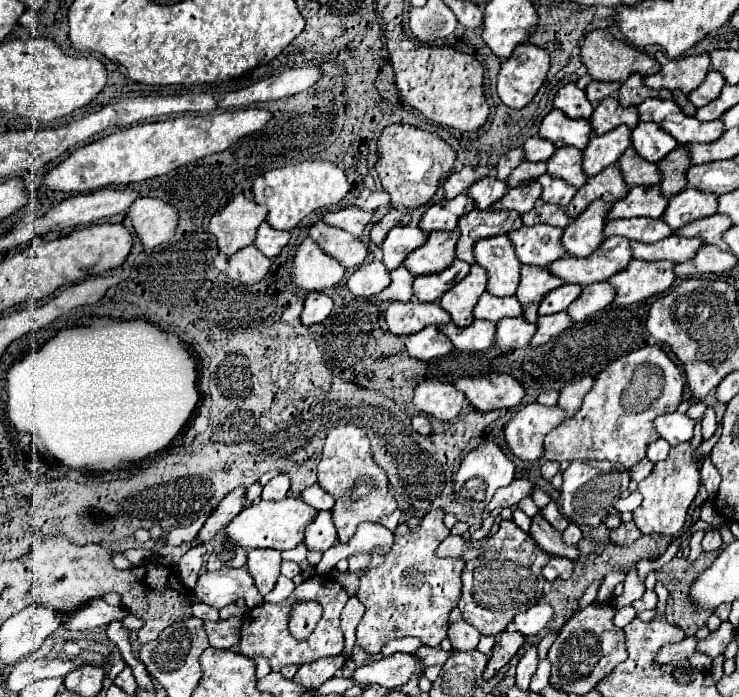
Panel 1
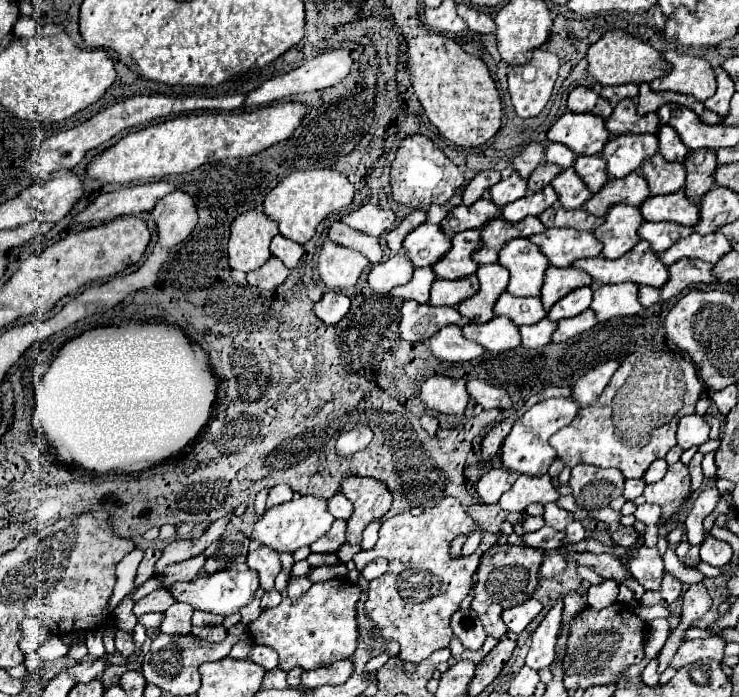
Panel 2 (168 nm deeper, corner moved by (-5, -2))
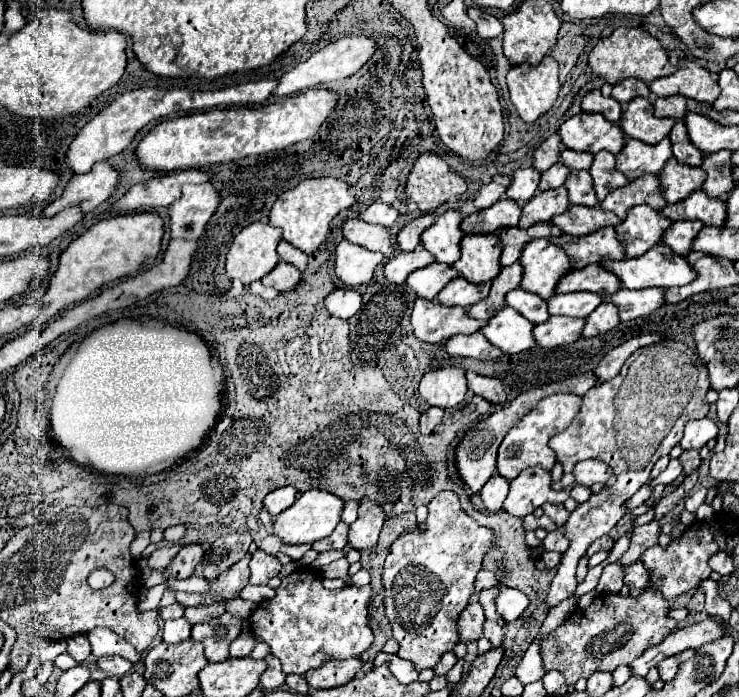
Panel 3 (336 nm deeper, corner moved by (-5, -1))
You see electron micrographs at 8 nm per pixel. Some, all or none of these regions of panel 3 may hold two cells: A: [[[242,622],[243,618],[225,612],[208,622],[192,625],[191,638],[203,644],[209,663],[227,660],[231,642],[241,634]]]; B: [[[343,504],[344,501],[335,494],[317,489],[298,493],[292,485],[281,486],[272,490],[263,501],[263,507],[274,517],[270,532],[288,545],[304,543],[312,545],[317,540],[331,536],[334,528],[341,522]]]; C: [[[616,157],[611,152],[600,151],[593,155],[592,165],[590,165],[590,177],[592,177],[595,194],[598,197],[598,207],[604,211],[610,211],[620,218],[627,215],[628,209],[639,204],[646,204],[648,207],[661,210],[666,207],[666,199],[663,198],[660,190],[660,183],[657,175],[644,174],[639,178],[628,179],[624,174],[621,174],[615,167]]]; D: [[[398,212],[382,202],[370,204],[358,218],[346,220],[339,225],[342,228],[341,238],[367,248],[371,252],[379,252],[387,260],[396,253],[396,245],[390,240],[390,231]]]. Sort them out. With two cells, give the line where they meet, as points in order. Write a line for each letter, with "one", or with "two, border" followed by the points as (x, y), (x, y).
A: one
B: two, border (299, 493), (296, 499), (274, 518)
C: two, border (629, 179), (624, 185), (616, 187), (599, 201)
D: two, border (358, 218), (367, 223), (382, 225), (385, 228)

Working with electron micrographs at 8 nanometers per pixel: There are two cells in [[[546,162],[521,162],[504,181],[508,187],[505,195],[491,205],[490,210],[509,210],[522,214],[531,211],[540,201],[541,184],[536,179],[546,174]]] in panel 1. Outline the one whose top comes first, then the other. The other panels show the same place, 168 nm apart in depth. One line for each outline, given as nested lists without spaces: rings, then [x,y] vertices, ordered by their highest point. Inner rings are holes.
[[[521,162],[518,167],[515,167],[514,171],[507,176],[504,181],[508,188],[521,187],[527,182],[535,181],[541,175],[546,174],[547,164],[546,162]]]
[[[536,180],[527,182],[521,187],[508,188],[505,195],[491,205],[490,210],[509,210],[519,214],[527,213],[540,201],[541,193],[541,184]]]

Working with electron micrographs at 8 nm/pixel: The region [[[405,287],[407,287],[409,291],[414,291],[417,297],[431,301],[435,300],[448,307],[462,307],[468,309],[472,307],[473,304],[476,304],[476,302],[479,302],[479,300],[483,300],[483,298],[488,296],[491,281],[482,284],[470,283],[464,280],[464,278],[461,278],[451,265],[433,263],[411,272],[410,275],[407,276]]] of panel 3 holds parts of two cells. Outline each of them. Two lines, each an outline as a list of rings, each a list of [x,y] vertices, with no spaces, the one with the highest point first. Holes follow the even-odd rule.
[[[433,263],[424,268],[411,272],[405,281],[405,287],[414,291],[417,297],[433,301],[440,290],[458,277],[456,271],[449,264]]]
[[[460,276],[450,280],[435,296],[435,301],[448,307],[469,308],[483,300],[489,294],[491,281],[485,283],[470,283]]]

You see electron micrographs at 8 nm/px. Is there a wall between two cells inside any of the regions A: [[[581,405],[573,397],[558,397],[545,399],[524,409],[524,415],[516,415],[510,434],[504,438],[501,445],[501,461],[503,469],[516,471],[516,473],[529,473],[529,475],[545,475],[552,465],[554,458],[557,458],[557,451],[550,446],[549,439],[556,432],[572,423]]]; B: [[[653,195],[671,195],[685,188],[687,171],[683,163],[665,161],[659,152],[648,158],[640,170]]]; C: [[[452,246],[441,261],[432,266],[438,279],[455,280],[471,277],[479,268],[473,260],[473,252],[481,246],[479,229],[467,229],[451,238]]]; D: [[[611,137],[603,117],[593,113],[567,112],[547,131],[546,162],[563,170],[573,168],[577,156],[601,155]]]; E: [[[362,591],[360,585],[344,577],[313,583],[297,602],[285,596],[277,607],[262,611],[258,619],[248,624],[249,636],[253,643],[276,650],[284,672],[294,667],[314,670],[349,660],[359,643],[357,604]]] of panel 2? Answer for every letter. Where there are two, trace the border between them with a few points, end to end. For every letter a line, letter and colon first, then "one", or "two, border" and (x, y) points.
A: one
B: one
C: one
D: two, border (548, 141), (565, 144), (577, 155)
E: one

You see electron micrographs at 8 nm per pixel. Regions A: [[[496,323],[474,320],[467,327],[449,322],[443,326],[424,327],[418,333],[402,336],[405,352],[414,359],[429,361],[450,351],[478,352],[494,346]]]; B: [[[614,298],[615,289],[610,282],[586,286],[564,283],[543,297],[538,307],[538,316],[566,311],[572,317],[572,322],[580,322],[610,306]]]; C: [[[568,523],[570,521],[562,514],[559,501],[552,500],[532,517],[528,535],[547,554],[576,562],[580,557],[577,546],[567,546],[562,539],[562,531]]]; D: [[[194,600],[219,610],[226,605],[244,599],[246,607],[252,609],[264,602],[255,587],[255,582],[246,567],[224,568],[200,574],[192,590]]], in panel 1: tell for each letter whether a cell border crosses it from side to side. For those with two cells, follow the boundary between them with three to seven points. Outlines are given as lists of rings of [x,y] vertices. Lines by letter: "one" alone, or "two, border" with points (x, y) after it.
A: two, border (438, 326), (437, 329), (451, 343), (453, 349)
B: two, border (583, 286), (581, 292), (566, 310)
C: two, border (541, 511), (542, 515), (561, 532)
D: one

